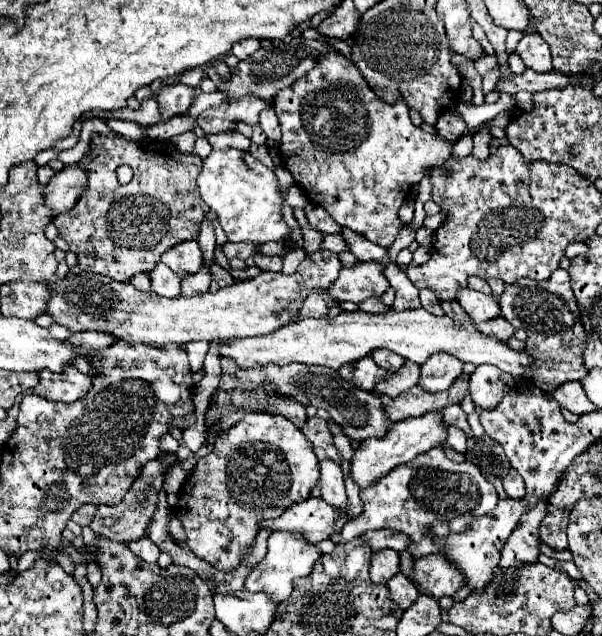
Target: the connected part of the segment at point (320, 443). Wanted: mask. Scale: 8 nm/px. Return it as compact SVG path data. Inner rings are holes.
M318 416L308 418L308 422L306 422L306 426L302 428L302 432L304 432L304 436L312 442L318 460L328 458L328 460L334 460L334 462L340 464L340 454L338 454L338 450L336 450L334 444L332 444L332 432L330 432L326 420L322 420L322 418L318 418Z

